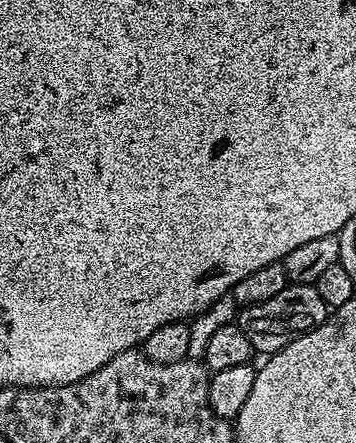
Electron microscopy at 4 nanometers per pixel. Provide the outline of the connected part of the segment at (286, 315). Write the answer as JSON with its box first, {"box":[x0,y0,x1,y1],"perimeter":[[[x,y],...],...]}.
{"box":[238,283,330,357],"perimeter":[[[289,283],[278,297],[270,297],[270,301],[262,301],[258,305],[250,305],[239,312],[238,322],[242,333],[250,340],[253,352],[267,357],[275,351],[281,351],[290,341],[310,333],[323,325],[329,317],[330,309],[322,297],[318,297],[318,289],[314,285],[298,285]]]}

